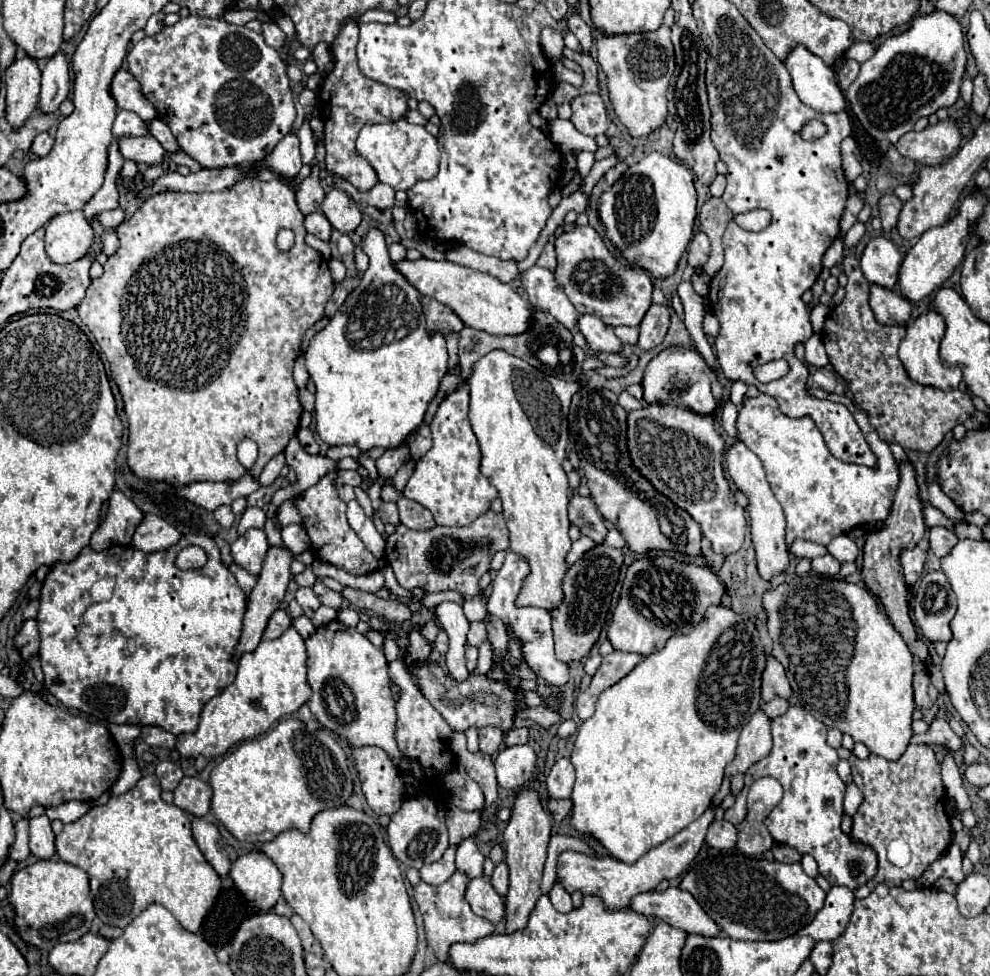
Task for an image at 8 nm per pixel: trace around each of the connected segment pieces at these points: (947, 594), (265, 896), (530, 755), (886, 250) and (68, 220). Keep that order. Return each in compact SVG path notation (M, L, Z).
M931 571L923 575L913 601L913 613L923 637L931 643L935 641L949 643L953 637L949 623L955 611L957 599L945 573Z
M259 851L241 855L229 871L235 887L259 909L271 909L281 897L281 873L277 865Z
M515 745L501 749L495 759L495 769L499 787L511 791L527 787L539 775L537 755L529 745Z
M875 237L869 241L861 255L861 271L869 283L881 285L885 289L895 289L899 281L903 255L893 241L885 237Z
M83 211L57 215L45 227L45 253L51 263L73 263L85 257L91 243L93 227L87 223Z

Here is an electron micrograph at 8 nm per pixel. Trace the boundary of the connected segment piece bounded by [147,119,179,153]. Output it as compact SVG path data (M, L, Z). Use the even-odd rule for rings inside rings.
M153 119L153 121L147 123L147 127L149 127L149 133L163 145L165 151L169 151L169 153L171 153L171 151L179 151L179 149L177 149L177 141L173 139L169 127L167 127L163 121Z

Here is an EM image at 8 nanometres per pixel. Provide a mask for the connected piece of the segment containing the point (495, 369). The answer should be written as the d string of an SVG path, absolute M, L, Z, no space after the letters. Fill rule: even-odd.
M489 351L485 357L481 357L477 361L477 365L473 367L473 375L469 377L469 391L471 391L471 403L469 403L469 419L471 419L471 425L473 425L473 431L477 435L477 441L479 441L479 447L481 447L481 473L489 479L489 483L499 491L499 499L503 501L503 517L505 517L505 523L507 523L507 529L509 529L509 549L513 553L517 553L519 557L523 557L527 563L529 563L529 575L525 577L523 581L523 587L521 587L521 593L517 595L517 607L541 607L549 613L553 613L565 599L565 593L563 593L563 579L565 579L565 573L569 569L565 557L567 553L571 551L571 539L569 539L569 517L567 517L567 505L569 505L569 485L567 485L567 475L563 471L563 461L567 457L565 453L565 447L567 447L567 413L569 413L569 403L571 403L571 397L577 393L579 385L577 383L569 383L569 381L561 381L553 375L547 375L539 369L535 369L533 365L525 363L523 359L517 359L505 351Z

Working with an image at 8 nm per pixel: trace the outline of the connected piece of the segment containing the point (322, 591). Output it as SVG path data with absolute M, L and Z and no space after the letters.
M317 581L317 585L313 587L313 591L315 591L315 595L319 597L319 601L321 601L323 605L327 605L327 607L331 607L335 609L335 611L341 609L343 600L341 593L337 593L337 591L325 587L321 581Z

